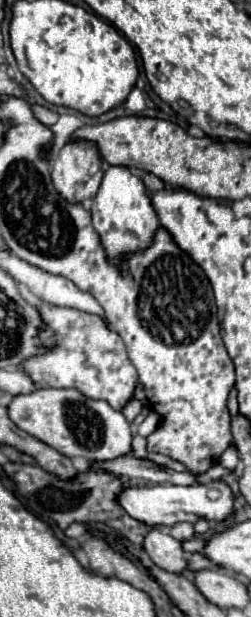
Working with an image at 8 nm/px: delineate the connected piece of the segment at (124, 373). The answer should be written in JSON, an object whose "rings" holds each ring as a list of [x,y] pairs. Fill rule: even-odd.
{"rings":[[[36,303],[36,311],[42,317],[42,331],[38,331],[38,343],[48,349],[44,355],[34,355],[22,361],[22,371],[36,383],[36,387],[74,387],[90,399],[104,399],[116,411],[132,399],[138,383],[138,373],[126,355],[122,337],[106,327],[98,315],[90,315],[70,307],[50,307]]]}

